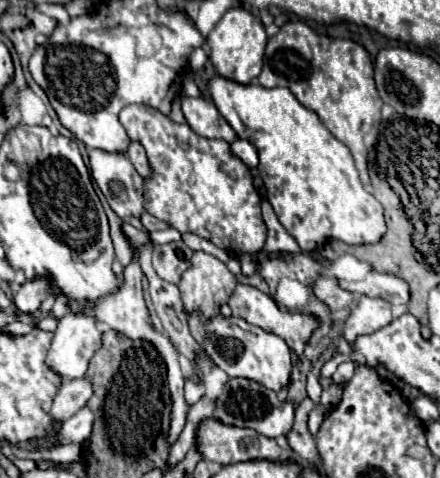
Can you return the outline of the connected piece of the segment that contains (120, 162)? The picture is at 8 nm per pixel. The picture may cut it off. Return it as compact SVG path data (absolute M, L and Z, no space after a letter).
M90 150L90 172L108 200L110 208L126 220L128 216L140 218L144 212L144 180L136 174L126 154L104 150Z

